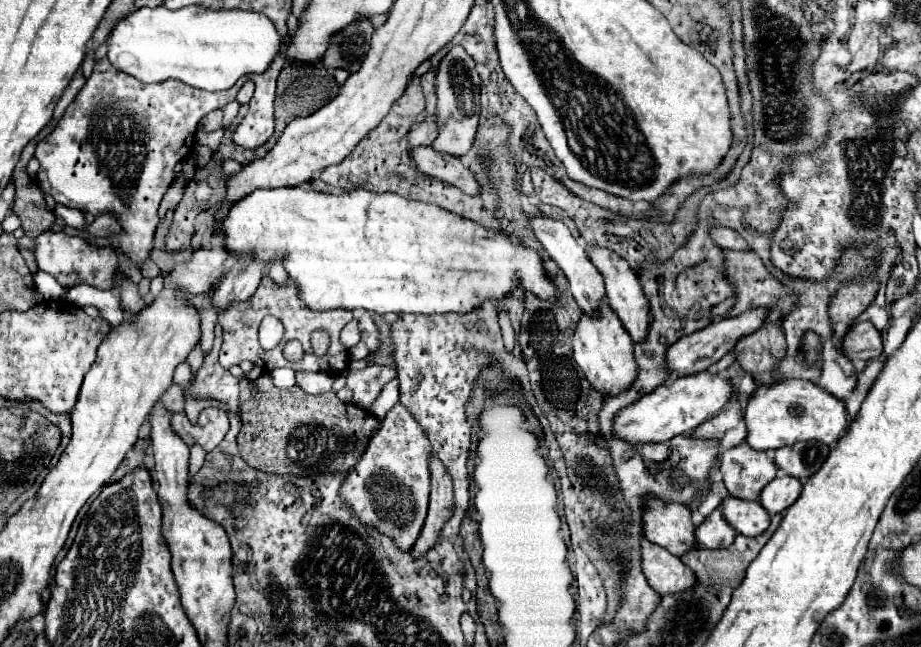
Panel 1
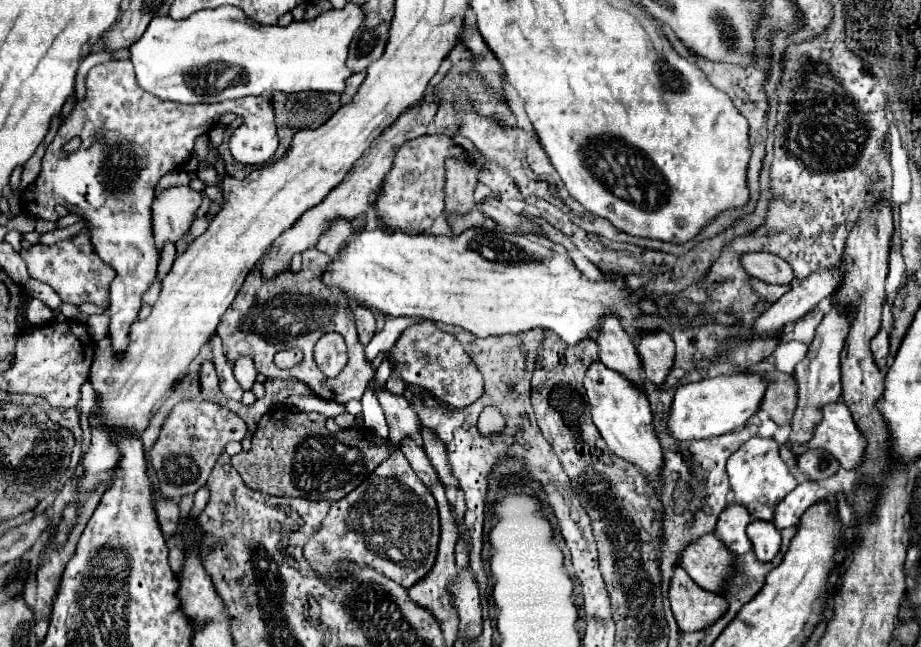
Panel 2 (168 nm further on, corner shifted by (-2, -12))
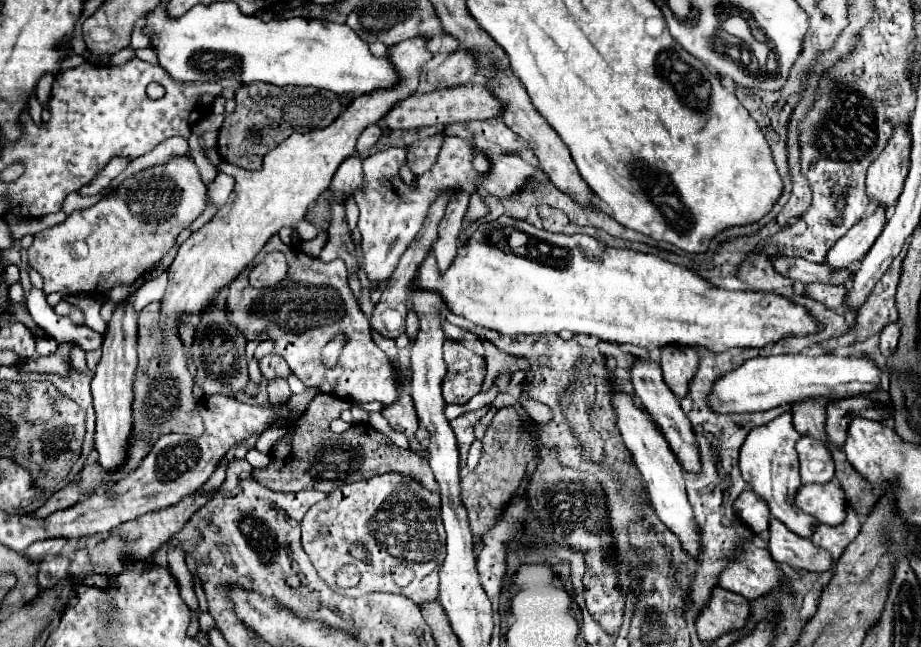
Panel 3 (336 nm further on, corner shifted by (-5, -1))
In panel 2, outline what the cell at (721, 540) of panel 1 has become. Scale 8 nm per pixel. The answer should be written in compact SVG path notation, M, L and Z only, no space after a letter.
M729 504L719 520L717 520L717 526L715 526L715 536L727 546L727 550L731 550L731 554L739 556L743 552L749 552L751 550L751 542L745 534L745 528L747 524L751 522L751 514L745 506L739 506L739 504Z

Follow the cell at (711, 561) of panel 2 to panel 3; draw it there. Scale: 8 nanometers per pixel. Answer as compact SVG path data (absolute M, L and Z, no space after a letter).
M750 543L748 549L720 575L720 587L738 593L750 601L782 589L784 581L786 577L782 569L774 563L770 551Z

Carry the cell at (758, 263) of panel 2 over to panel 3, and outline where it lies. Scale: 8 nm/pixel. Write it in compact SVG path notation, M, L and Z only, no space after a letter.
M776 257L774 267L778 273L800 283L828 283L828 285L848 285L850 273L854 269L842 269L842 273L830 273L830 267L820 263L810 263L800 257Z

